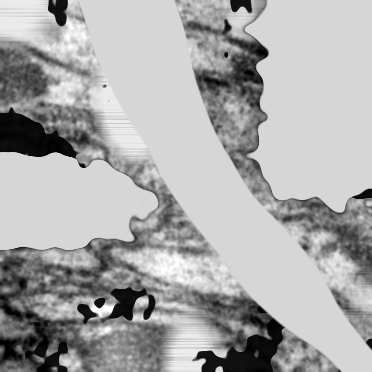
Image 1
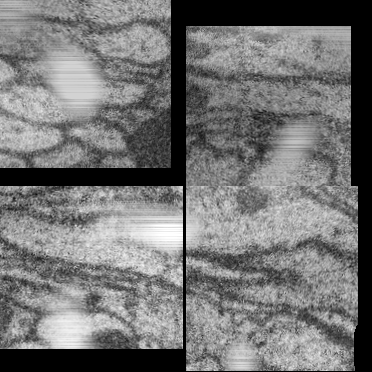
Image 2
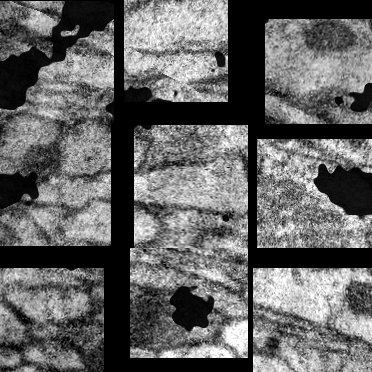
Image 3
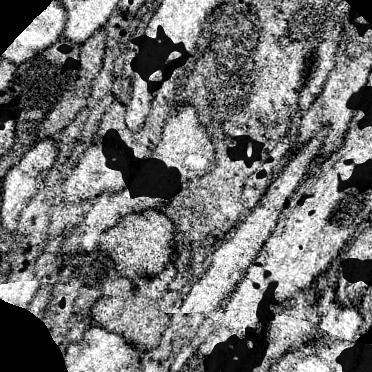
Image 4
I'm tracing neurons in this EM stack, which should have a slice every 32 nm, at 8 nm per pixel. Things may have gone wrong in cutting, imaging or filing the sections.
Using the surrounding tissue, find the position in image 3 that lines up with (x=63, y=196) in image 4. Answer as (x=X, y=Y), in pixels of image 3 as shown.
(x=64, y=233)

